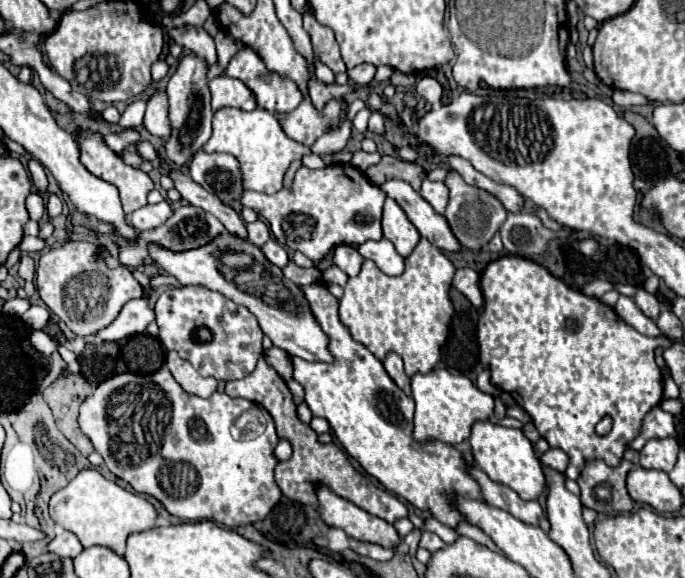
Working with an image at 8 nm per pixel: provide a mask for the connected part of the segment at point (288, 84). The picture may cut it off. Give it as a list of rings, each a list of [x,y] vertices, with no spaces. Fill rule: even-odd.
[[[243,48],[231,58],[225,74],[245,82],[255,92],[257,104],[263,110],[291,112],[301,102],[301,92],[297,92],[297,86],[291,80],[269,72],[251,48]]]

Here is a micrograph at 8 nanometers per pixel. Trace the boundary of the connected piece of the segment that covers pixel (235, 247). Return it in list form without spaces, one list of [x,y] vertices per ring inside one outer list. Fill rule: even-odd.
[[[221,232],[209,244],[183,252],[167,250],[155,242],[149,242],[147,250],[153,264],[157,264],[165,274],[175,276],[183,286],[201,284],[209,290],[221,292],[235,304],[245,306],[259,320],[263,334],[267,334],[273,344],[277,348],[283,348],[287,354],[301,356],[309,362],[333,360],[327,348],[329,338],[325,336],[325,332],[321,332],[317,320],[309,312],[307,300],[299,286],[287,280],[281,268],[269,264],[269,260],[261,256],[261,248],[257,248],[249,240],[239,238],[231,232]]]

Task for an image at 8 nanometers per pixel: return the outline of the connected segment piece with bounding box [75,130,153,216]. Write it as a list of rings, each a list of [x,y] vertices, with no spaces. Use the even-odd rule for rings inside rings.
[[[79,130],[75,134],[79,140],[81,140],[81,162],[83,166],[95,174],[97,178],[109,182],[109,184],[115,184],[119,188],[119,194],[121,194],[121,202],[123,202],[123,208],[125,208],[125,214],[133,214],[137,208],[143,208],[147,204],[147,194],[153,190],[153,180],[143,172],[143,170],[135,170],[135,168],[129,168],[119,154],[115,154],[113,150],[109,150],[101,136],[95,134],[95,132],[83,132]]]

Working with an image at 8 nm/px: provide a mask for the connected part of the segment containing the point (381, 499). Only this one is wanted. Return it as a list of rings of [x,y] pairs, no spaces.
[[[263,358],[257,362],[257,368],[249,376],[245,376],[241,380],[227,382],[225,392],[233,398],[245,398],[245,400],[251,398],[255,404],[261,404],[271,414],[275,428],[277,428],[277,436],[281,440],[287,440],[293,446],[293,456],[287,462],[279,462],[275,468],[275,482],[287,498],[291,498],[299,504],[317,504],[313,482],[319,480],[319,482],[327,484],[339,496],[351,500],[353,504],[367,510],[369,514],[387,520],[389,524],[393,524],[399,518],[407,518],[407,506],[397,496],[393,496],[391,492],[375,486],[367,476],[361,476],[359,472],[355,472],[353,466],[349,464],[345,452],[339,446],[319,444],[317,434],[311,430],[311,426],[303,424],[297,418],[295,404],[293,404],[293,398],[291,398],[287,384]]]

